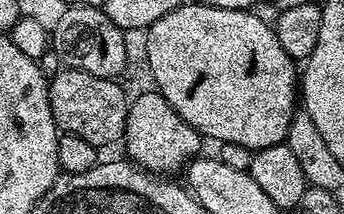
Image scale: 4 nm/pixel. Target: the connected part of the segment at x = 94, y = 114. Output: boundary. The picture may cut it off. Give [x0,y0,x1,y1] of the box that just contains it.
[49,68,129,150]

